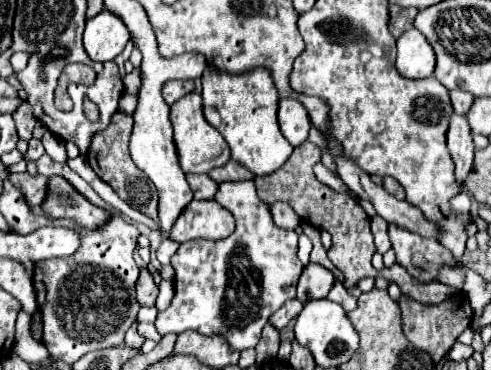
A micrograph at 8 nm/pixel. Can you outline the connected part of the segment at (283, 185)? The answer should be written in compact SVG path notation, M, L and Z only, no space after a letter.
M306 141L294 148L290 159L278 171L270 175L254 177L256 191L264 203L270 205L272 201L288 201L288 205L292 205L292 209L298 213L298 217L304 223L310 223L316 229L326 229L332 235L332 247L328 249L328 259L344 275L344 281L342 281L344 287L356 289L360 279L380 275L380 271L376 271L370 263L372 255L376 253L376 247L372 241L370 218L366 217L364 209L356 201L352 201L346 193L338 193L324 183L316 183L312 165L319 162L320 157L321 152L318 151L318 147Z

